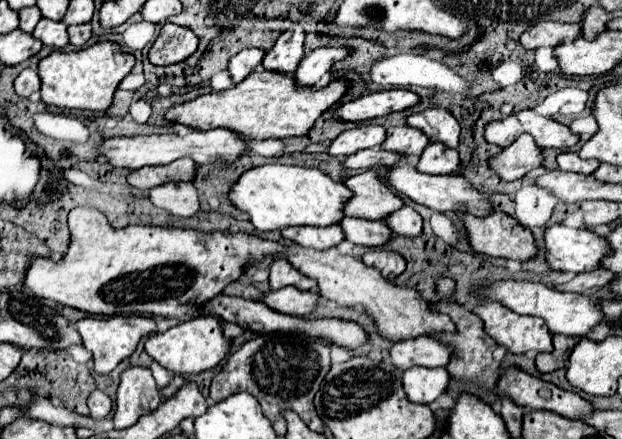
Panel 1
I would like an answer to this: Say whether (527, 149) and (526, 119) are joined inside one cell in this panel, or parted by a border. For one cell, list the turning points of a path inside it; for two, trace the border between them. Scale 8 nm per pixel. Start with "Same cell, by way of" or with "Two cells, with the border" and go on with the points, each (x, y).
Two cells, with the border (502, 149), (508, 148), (523, 134), (531, 135), (533, 140), (543, 149)

